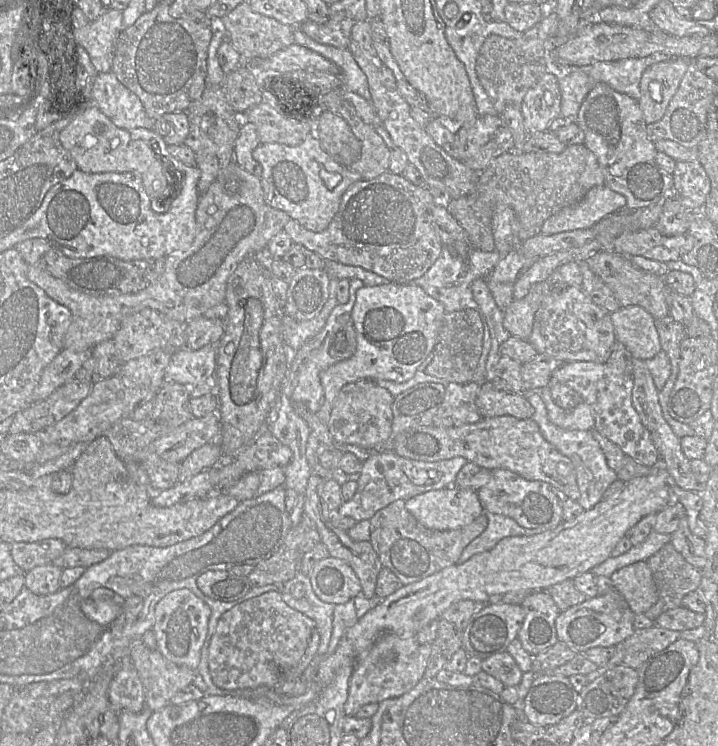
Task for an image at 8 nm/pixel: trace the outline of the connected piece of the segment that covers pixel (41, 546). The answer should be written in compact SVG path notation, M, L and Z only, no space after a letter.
M48 538L37 542L17 542L11 544L14 562L27 572L36 566L53 563L67 549L60 539Z

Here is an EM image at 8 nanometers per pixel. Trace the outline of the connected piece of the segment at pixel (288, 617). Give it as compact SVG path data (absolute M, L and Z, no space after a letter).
M267 592L233 607L220 617L209 646L209 670L214 683L221 689L238 690L266 686L280 694L299 696L305 693L307 690L306 681L303 680L304 671L310 666L312 662L317 662L318 668L318 664L321 661L321 657L323 657L328 650L329 643L327 643L326 649L322 653L319 653L319 646L320 635L318 633L315 622L306 615L302 614L301 612L298 612L289 607L283 601L279 592Z

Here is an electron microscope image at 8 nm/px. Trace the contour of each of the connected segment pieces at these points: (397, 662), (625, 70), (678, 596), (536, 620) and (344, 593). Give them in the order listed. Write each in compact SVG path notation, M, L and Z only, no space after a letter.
M389 632L382 634L355 663L344 705L346 716L353 716L364 705L398 698L412 690L424 677L431 651L431 644L419 644L416 637L401 638Z
M653 53L640 58L628 58L592 64L587 73L592 85L605 83L615 91L626 94L638 101L641 97L640 83L647 68L675 58L664 53Z
M670 543L647 561L657 587L657 602L644 613L655 621L666 611L682 606L682 599L699 589L702 572L689 564Z
M548 591L532 592L524 598L521 606L525 618L517 638L524 650L534 657L558 641L555 622L560 610Z
M328 557L319 560L309 574L316 596L325 603L344 604L362 594L354 570L344 561Z

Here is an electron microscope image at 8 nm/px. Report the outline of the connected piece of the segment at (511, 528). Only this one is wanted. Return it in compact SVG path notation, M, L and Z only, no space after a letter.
M484 511L484 515L486 515L488 519L486 529L463 550L457 564L463 564L473 555L492 549L504 538L513 536L532 536L546 531L521 527L512 518L501 514Z

